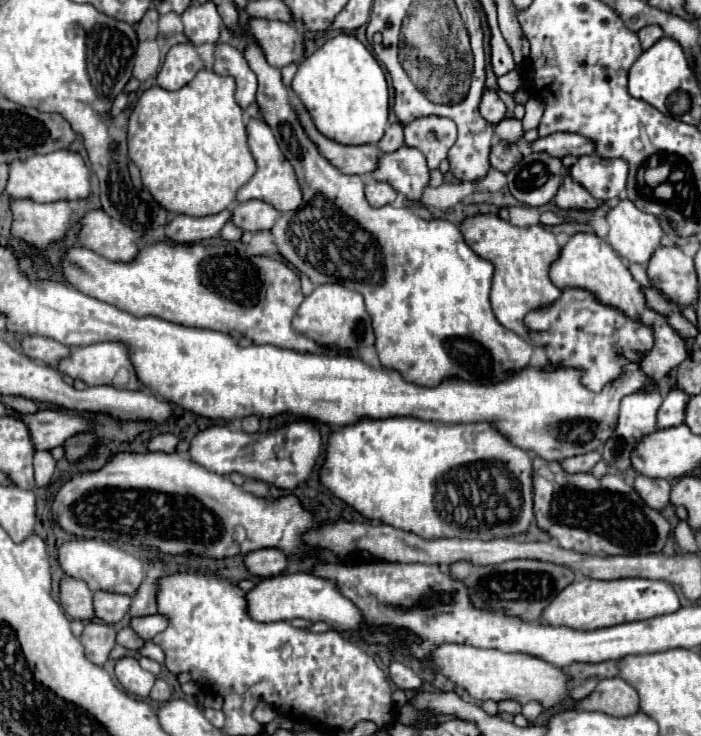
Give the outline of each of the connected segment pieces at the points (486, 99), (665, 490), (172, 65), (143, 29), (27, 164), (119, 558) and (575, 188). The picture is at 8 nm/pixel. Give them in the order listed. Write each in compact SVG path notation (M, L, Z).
M488 89L484 91L482 101L480 101L480 113L482 113L482 117L484 117L488 123L492 123L492 125L496 125L500 119L504 119L506 107L504 107L504 103L502 103L502 99L498 97L496 91L488 91Z
M638 475L634 487L636 491L640 491L640 497L644 499L644 503L648 503L648 507L662 511L664 507L670 505L672 485L666 479L652 479L652 477Z
M180 43L166 53L166 59L156 81L162 89L176 91L190 83L194 75L202 69L206 69L206 63L196 53L196 47L192 43Z
M156 9L146 11L142 21L136 25L136 33L138 33L140 41L156 39L156 35L158 35L158 11Z
M54 151L46 155L32 155L28 159L18 159L10 163L10 177L6 185L6 193L10 199L32 199L38 203L52 201L78 201L90 195L90 179L88 167L84 159L74 151Z
M72 539L58 549L58 561L66 575L82 579L92 591L108 591L118 595L134 595L144 581L142 561L128 551L98 539Z
M564 175L564 183L560 185L560 191L556 193L554 203L560 209L574 209L574 211L594 211L600 207L600 201L594 199L584 187L580 187L576 181L572 181L568 175Z

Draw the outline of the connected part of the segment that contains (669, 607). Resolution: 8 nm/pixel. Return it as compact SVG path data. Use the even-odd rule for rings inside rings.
M584 577L580 581L570 583L558 597L548 611L544 611L542 623L552 625L566 625L574 629L602 629L620 625L626 621L640 621L652 619L668 613L676 613L680 609L678 595L674 587L662 579L616 579L616 581L596 581Z

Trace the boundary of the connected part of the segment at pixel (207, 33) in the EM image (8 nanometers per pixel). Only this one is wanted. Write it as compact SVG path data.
M210 1L202 5L190 5L188 11L182 13L182 23L184 23L184 35L194 45L216 43L220 37L222 19L216 11L216 5Z

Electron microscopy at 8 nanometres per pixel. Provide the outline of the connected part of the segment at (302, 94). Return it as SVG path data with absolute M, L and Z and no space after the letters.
M336 35L298 65L292 91L300 97L316 129L342 145L378 143L388 121L388 85L372 53L350 35Z

